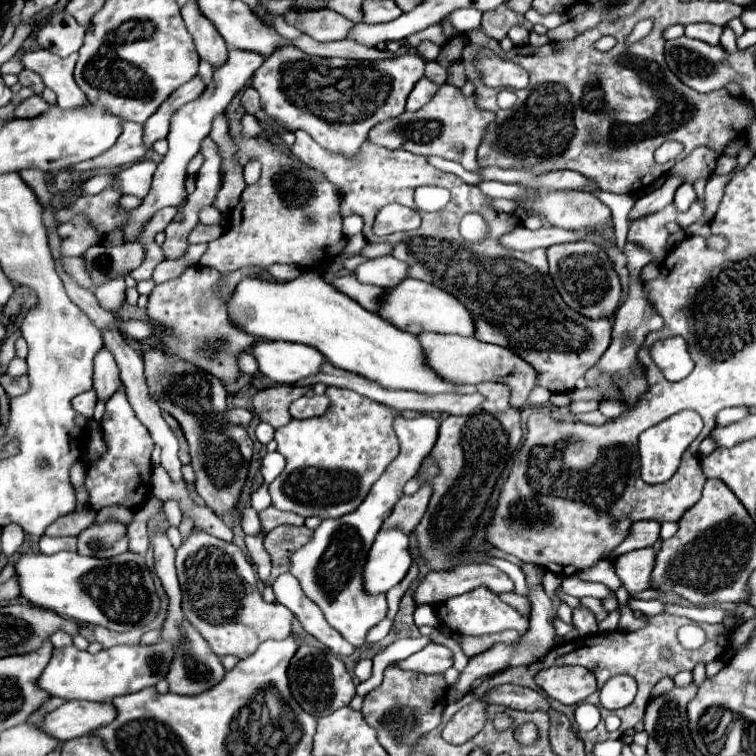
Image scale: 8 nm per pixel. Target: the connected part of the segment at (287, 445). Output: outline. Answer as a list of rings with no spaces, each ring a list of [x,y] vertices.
[[[331,386],[325,394],[331,402],[326,415],[292,419],[274,433],[278,451],[286,457],[286,467],[270,483],[268,491],[272,507],[280,511],[292,511],[302,517],[336,519],[358,509],[370,487],[398,457],[400,443],[392,429],[398,411],[350,389]]]

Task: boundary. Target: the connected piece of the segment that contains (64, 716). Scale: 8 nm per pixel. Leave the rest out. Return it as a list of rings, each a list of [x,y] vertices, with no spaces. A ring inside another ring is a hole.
[[[66,701],[58,709],[50,711],[38,729],[48,731],[50,737],[58,741],[68,741],[74,737],[88,735],[90,731],[110,723],[116,717],[112,703],[92,703],[92,701]]]

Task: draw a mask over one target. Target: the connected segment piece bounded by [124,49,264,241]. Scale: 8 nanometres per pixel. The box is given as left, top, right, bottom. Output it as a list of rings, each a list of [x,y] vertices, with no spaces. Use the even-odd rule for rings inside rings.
[[[230,49],[230,51],[228,51],[228,61],[226,61],[222,67],[218,67],[218,69],[214,71],[214,77],[212,77],[210,85],[206,87],[206,91],[204,91],[198,99],[186,103],[184,107],[180,107],[180,109],[172,115],[172,119],[170,119],[170,133],[168,133],[168,145],[170,145],[170,149],[168,149],[166,157],[160,161],[160,165],[158,165],[158,169],[156,169],[156,173],[154,173],[154,181],[152,181],[150,193],[144,197],[142,205],[136,207],[136,209],[132,209],[132,213],[130,213],[130,223],[128,223],[126,235],[124,235],[126,241],[134,241],[134,239],[138,237],[140,229],[144,227],[144,223],[146,223],[158,209],[168,207],[168,205],[178,207],[178,205],[182,205],[182,203],[186,201],[184,181],[186,181],[186,167],[188,167],[190,159],[200,151],[202,139],[208,137],[214,119],[226,111],[226,107],[230,105],[230,101],[234,99],[234,95],[250,81],[252,73],[254,73],[262,63],[264,63],[262,55],[258,55],[258,53],[254,53],[254,51]]]

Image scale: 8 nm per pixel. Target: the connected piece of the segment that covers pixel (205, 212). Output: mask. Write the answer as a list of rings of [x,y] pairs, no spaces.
[[[213,206],[205,207],[199,213],[199,221],[205,225],[219,224],[222,217],[225,217],[225,215]]]

